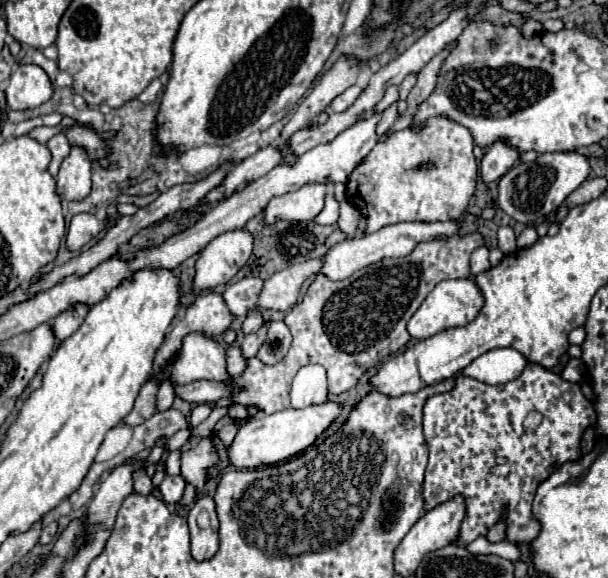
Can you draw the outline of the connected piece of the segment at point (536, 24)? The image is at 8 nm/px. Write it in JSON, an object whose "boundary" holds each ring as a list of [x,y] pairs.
{"boundary":[[[526,17],[524,19],[524,23],[522,23],[522,33],[526,35],[526,37],[534,37],[534,35],[538,35],[542,31],[542,23],[540,21],[536,21],[536,19],[532,19],[532,17]]]}

